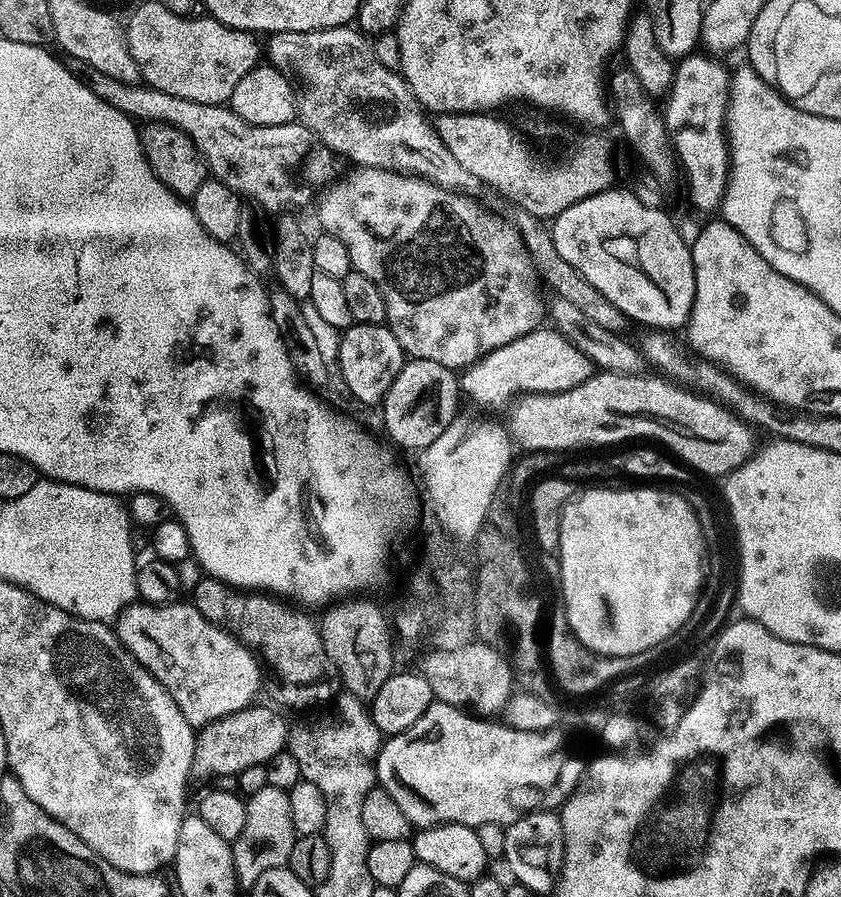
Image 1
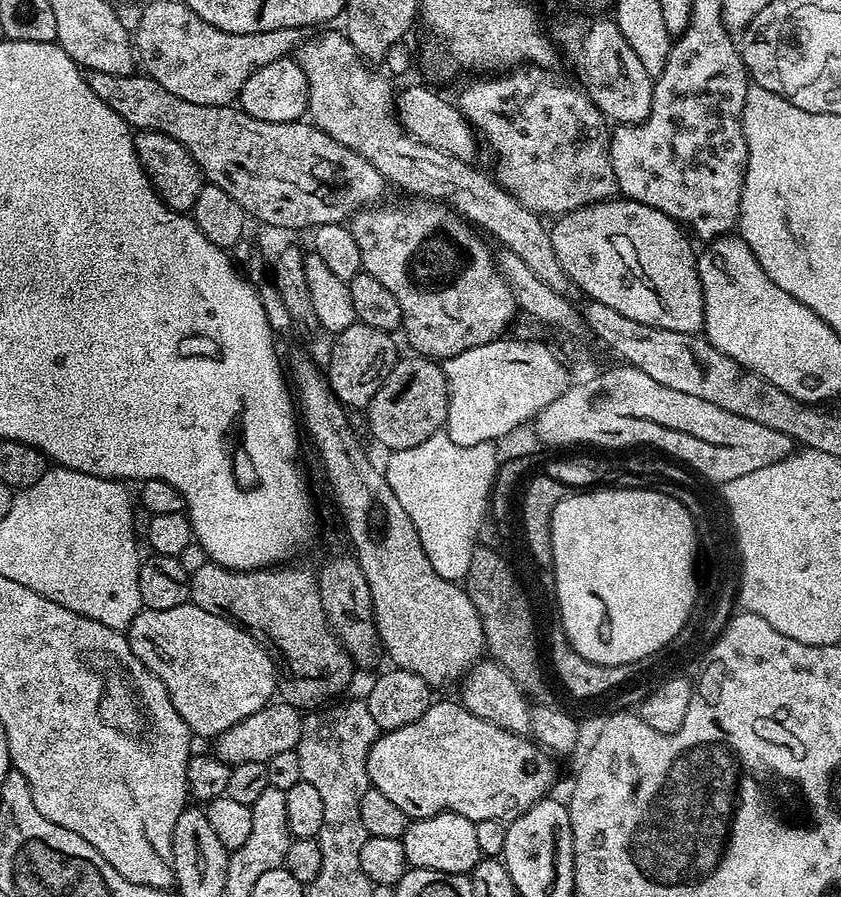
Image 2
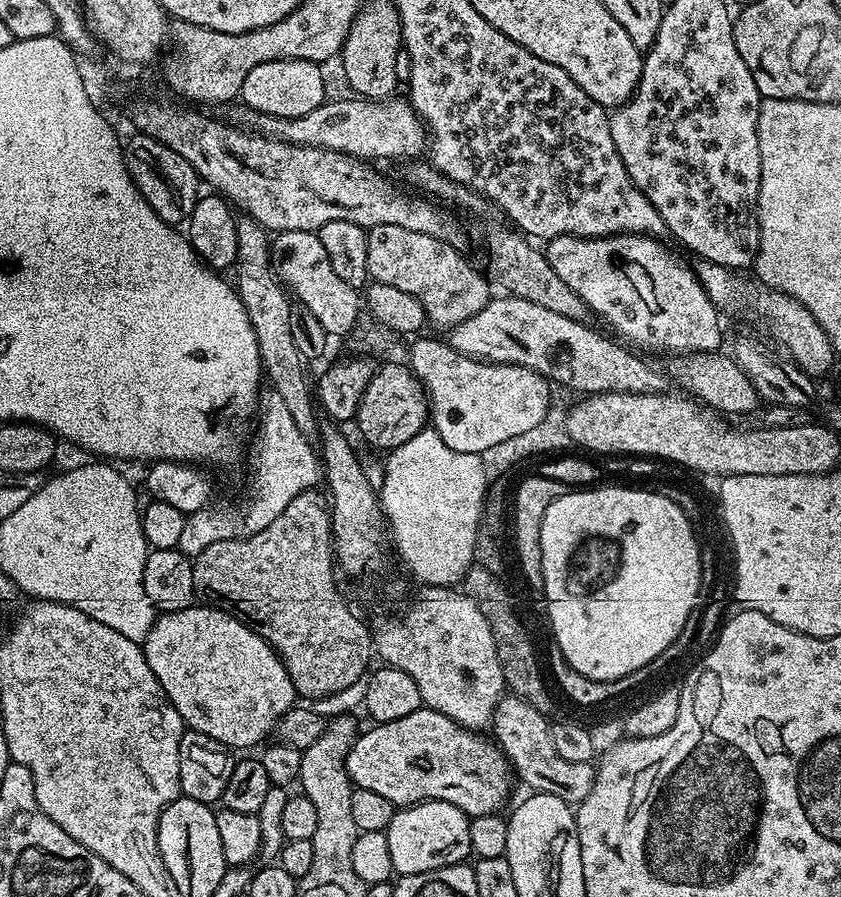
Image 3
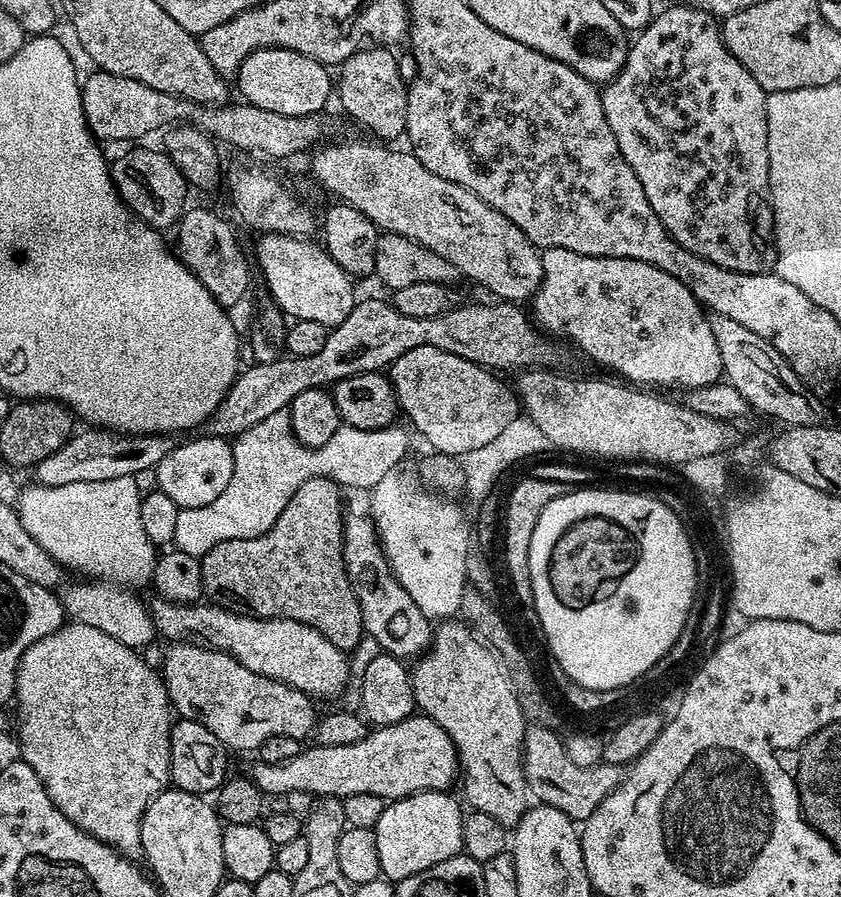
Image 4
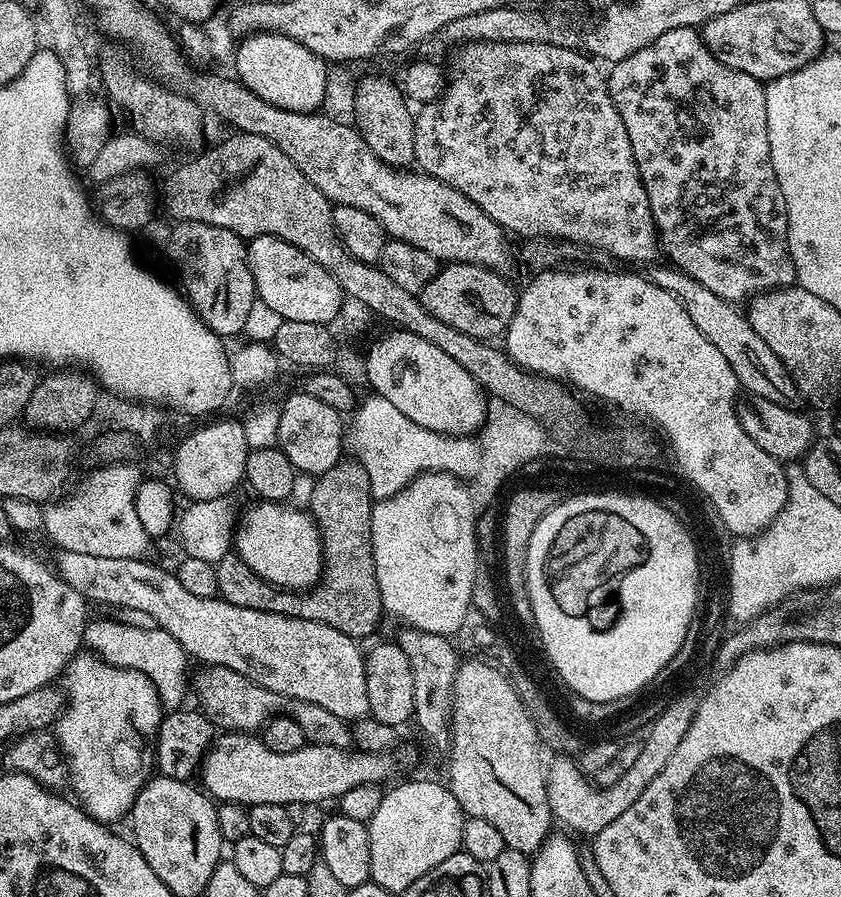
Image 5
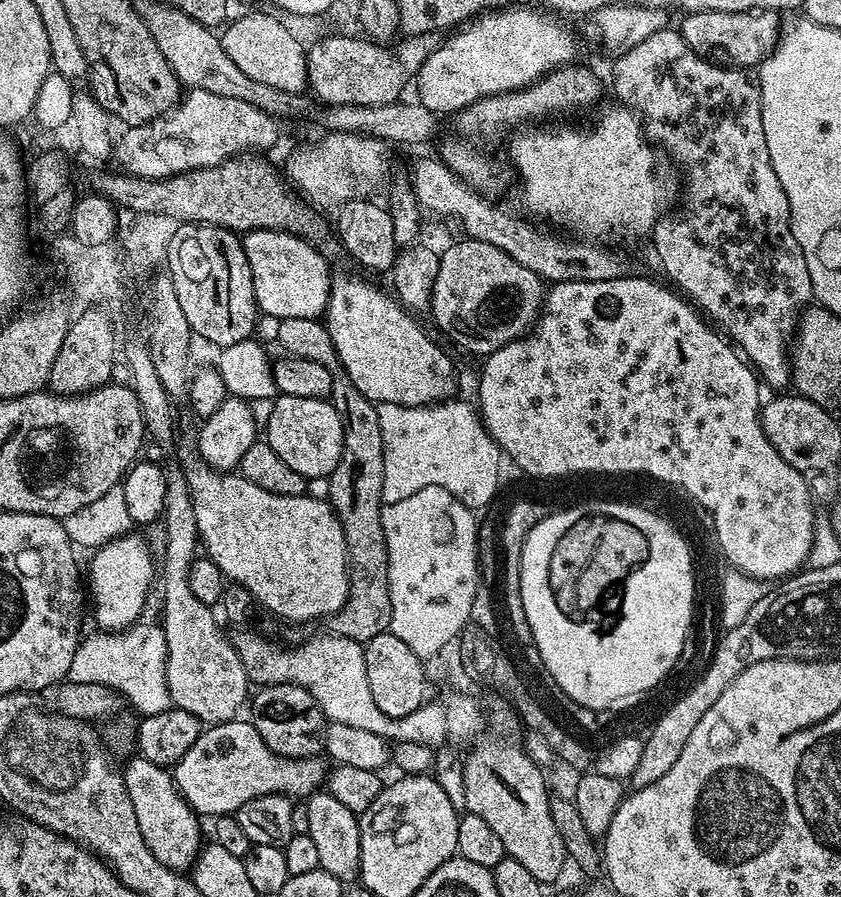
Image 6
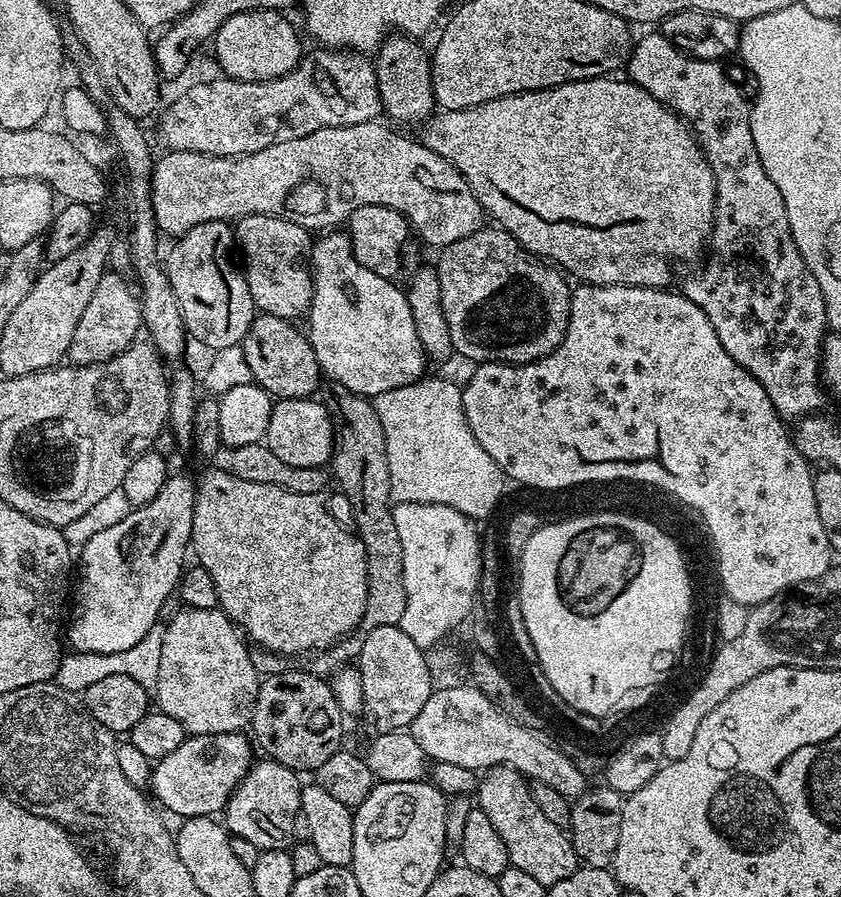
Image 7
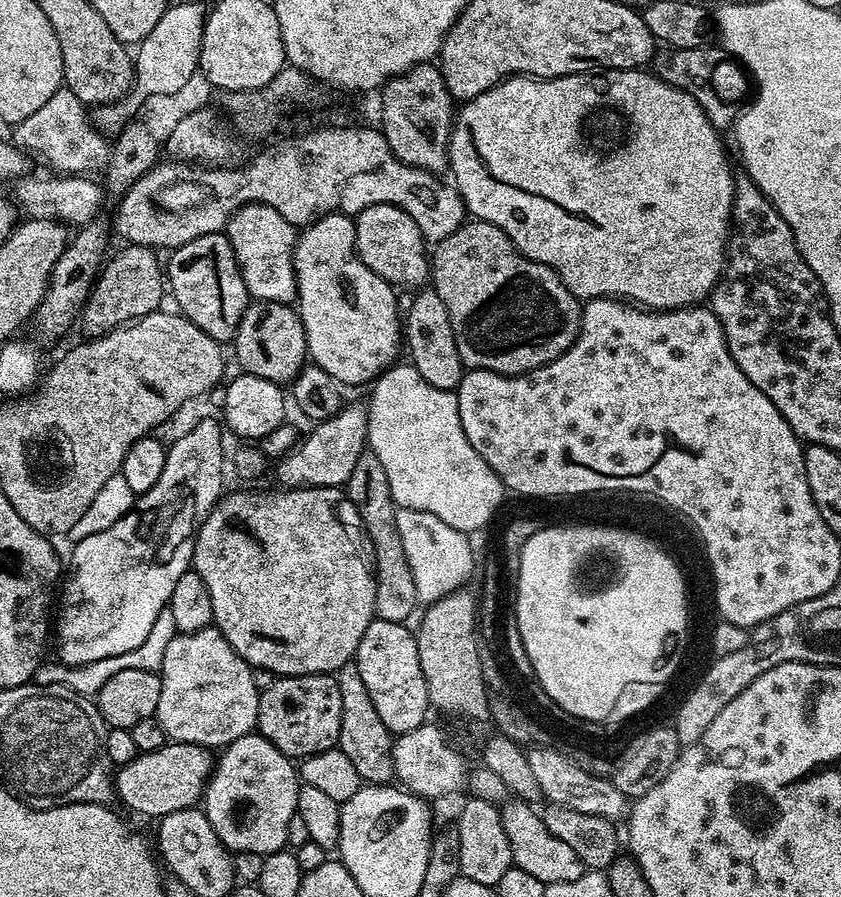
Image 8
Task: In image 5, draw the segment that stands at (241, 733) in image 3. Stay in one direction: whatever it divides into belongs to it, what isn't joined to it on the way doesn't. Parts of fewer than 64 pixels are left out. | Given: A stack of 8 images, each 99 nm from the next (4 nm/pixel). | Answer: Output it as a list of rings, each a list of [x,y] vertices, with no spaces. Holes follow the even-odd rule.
[[[208,666],[200,671],[204,672],[198,673],[197,676],[195,673],[194,676],[194,696],[196,692],[197,698],[200,699],[199,707],[217,729],[255,733],[263,729],[273,716],[283,713],[294,722],[298,722],[298,726],[302,726],[302,734],[307,743],[335,748],[351,749],[353,747],[349,721],[340,720],[338,714],[330,714],[330,710],[322,710],[322,706],[314,706],[310,702],[291,700],[274,694],[274,690],[266,690],[250,682],[250,678],[229,668]]]

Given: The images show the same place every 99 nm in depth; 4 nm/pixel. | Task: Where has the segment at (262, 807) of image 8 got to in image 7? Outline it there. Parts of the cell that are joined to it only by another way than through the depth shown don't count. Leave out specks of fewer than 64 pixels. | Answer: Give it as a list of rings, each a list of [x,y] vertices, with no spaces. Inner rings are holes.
[[[257,759],[228,799],[222,813],[223,823],[231,835],[247,838],[261,850],[291,845],[294,840],[294,818],[300,813],[301,787],[301,777],[286,766],[276,760]]]

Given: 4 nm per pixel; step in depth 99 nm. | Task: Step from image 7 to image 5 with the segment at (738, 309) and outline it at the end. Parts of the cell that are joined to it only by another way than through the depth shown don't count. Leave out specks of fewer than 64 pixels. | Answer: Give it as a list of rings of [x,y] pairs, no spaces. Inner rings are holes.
[[[694,28],[669,30],[660,38],[654,38],[648,46],[642,46],[638,54],[630,54],[630,58],[619,60],[611,65],[607,73],[608,93],[622,118],[622,126],[626,126],[626,134],[630,134],[630,150],[634,154],[634,162],[640,171],[640,180],[646,186],[646,194],[650,198],[650,210],[654,214],[656,230],[660,234],[660,246],[667,263],[681,272],[690,274],[694,282],[702,282],[706,290],[718,294],[718,298],[729,300],[740,306],[751,301],[763,292],[772,292],[779,288],[787,288],[796,284],[796,271],[792,256],[788,252],[788,215],[782,190],[778,186],[778,178],[774,174],[774,166],[770,158],[770,138],[766,126],[766,94],[765,85],[750,74],[742,74],[733,68],[722,66],[714,54],[706,46],[703,35]]]

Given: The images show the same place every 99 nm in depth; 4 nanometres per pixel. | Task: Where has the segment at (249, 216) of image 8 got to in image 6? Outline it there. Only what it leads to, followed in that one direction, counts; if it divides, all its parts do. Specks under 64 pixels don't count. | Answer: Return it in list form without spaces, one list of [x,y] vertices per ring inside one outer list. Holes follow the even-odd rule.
[[[262,228],[243,233],[242,243],[254,282],[256,307],[263,315],[265,312],[277,322],[288,318],[317,319],[327,313],[332,276],[321,249],[290,232]]]

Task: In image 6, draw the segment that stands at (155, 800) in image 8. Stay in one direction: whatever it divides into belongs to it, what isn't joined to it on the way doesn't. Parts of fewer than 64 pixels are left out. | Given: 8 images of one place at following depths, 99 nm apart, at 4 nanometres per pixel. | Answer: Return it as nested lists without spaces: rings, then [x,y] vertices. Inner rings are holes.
[[[237,718],[205,727],[198,742],[194,742],[194,746],[190,746],[190,750],[186,750],[186,754],[182,754],[182,758],[174,765],[174,779],[177,792],[182,794],[184,801],[196,811],[197,816],[215,818],[235,814],[239,808],[246,806],[246,802],[259,796],[311,796],[326,780],[326,767],[322,761],[320,756],[286,758],[282,754],[274,754],[274,750],[262,742],[262,734],[258,734],[251,719]]]

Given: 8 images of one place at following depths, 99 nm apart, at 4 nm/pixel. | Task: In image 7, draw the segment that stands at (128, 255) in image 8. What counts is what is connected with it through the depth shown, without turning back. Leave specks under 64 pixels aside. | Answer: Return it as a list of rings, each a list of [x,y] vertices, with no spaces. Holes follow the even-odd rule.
[[[116,270],[105,271],[98,282],[98,290],[94,290],[86,310],[82,310],[82,318],[78,318],[78,326],[74,329],[74,338],[70,338],[70,350],[67,354],[67,359],[72,364],[106,362],[137,343],[139,336],[136,335],[142,332],[141,297],[133,281],[128,281],[119,274],[121,273]]]

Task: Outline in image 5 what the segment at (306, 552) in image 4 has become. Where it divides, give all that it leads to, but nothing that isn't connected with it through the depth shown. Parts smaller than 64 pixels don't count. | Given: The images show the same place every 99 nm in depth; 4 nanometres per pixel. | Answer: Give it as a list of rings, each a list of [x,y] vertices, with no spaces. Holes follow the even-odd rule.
[[[353,458],[341,459],[332,469],[315,477],[316,485],[307,511],[320,528],[324,544],[322,583],[304,591],[273,588],[254,574],[235,554],[228,554],[215,565],[216,590],[226,602],[263,612],[282,612],[303,620],[317,620],[353,638],[368,636],[385,615],[371,544],[371,510],[374,503],[370,479]]]

